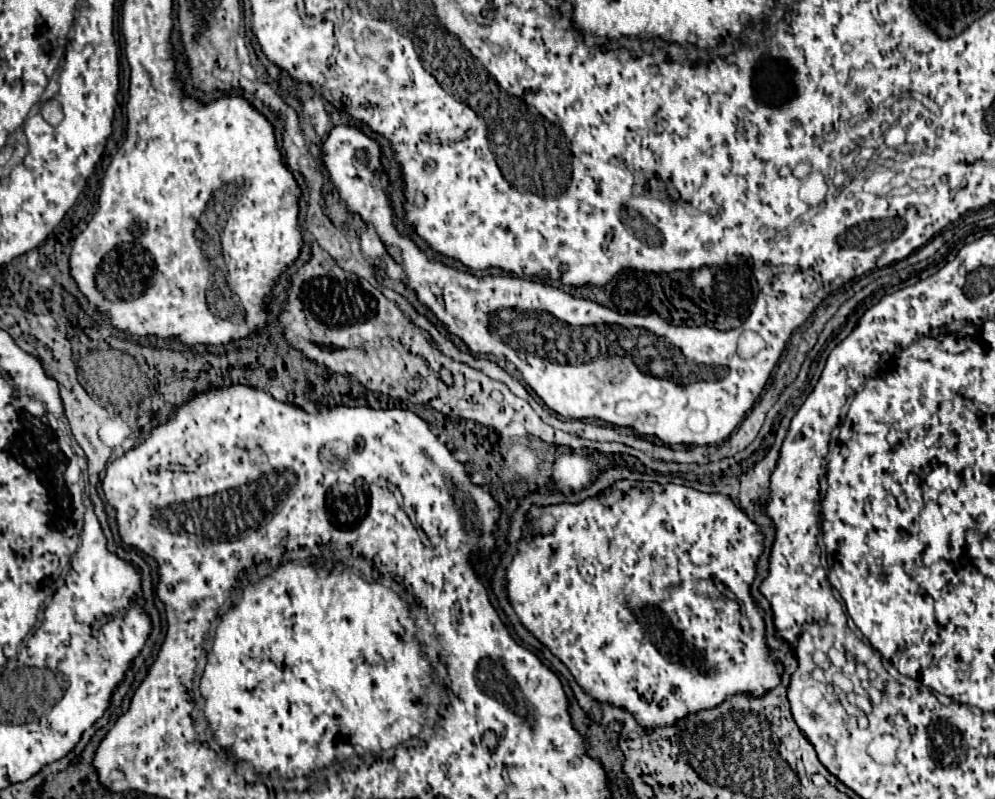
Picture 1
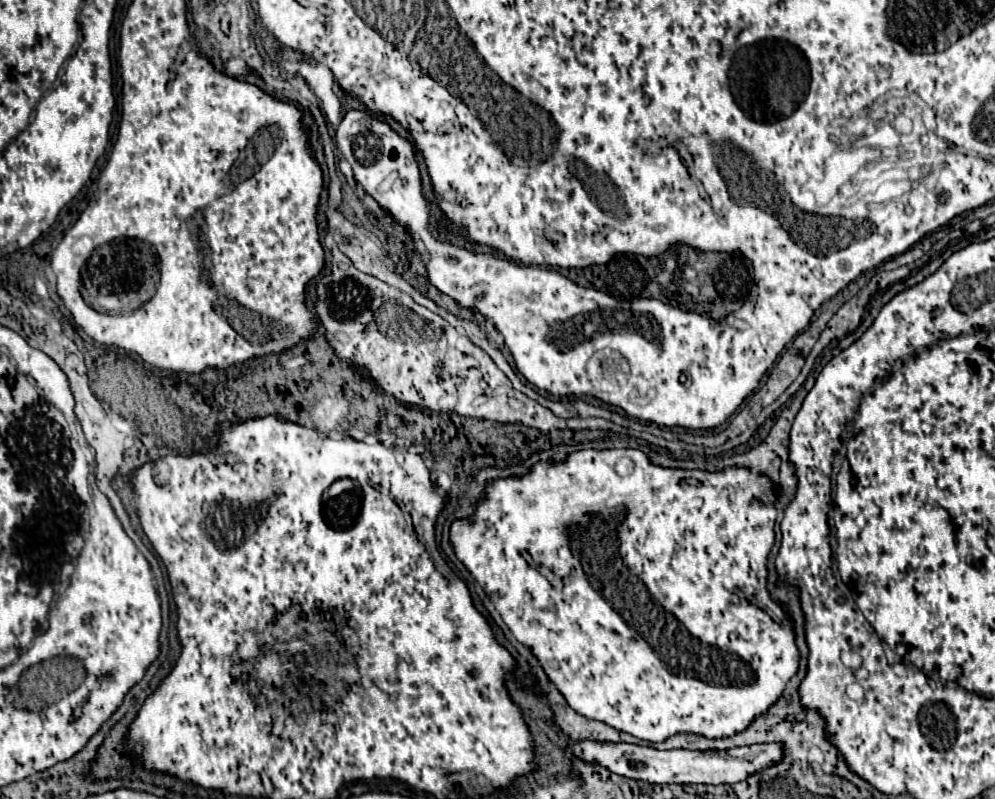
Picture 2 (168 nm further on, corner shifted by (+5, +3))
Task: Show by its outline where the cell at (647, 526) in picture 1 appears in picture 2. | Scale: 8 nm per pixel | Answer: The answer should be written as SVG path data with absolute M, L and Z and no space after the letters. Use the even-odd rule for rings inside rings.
M586 449L572 453L564 463L536 463L528 477L504 479L488 485L486 499L480 503L474 515L474 523L470 523L468 519L454 521L450 527L450 541L454 545L456 557L484 587L504 623L510 627L512 635L520 643L532 647L546 675L556 683L574 711L588 719L604 721L610 727L616 727L650 743L664 741L666 737L676 733L730 737L744 731L752 723L754 715L766 711L766 707L770 707L770 703L774 703L784 691L788 679L798 671L798 647L794 643L790 621L776 621L768 615L768 611L776 611L778 617L784 617L782 609L770 599L766 591L766 559L774 543L776 523L774 497L776 493L772 491L772 483L762 475L750 473L748 469L732 467L724 473L664 469L652 465L648 457L636 449ZM624 457L632 461L630 473L616 471L616 463ZM600 521L604 521L606 525L610 521L616 521L616 529L610 529L606 525L600 527Z

